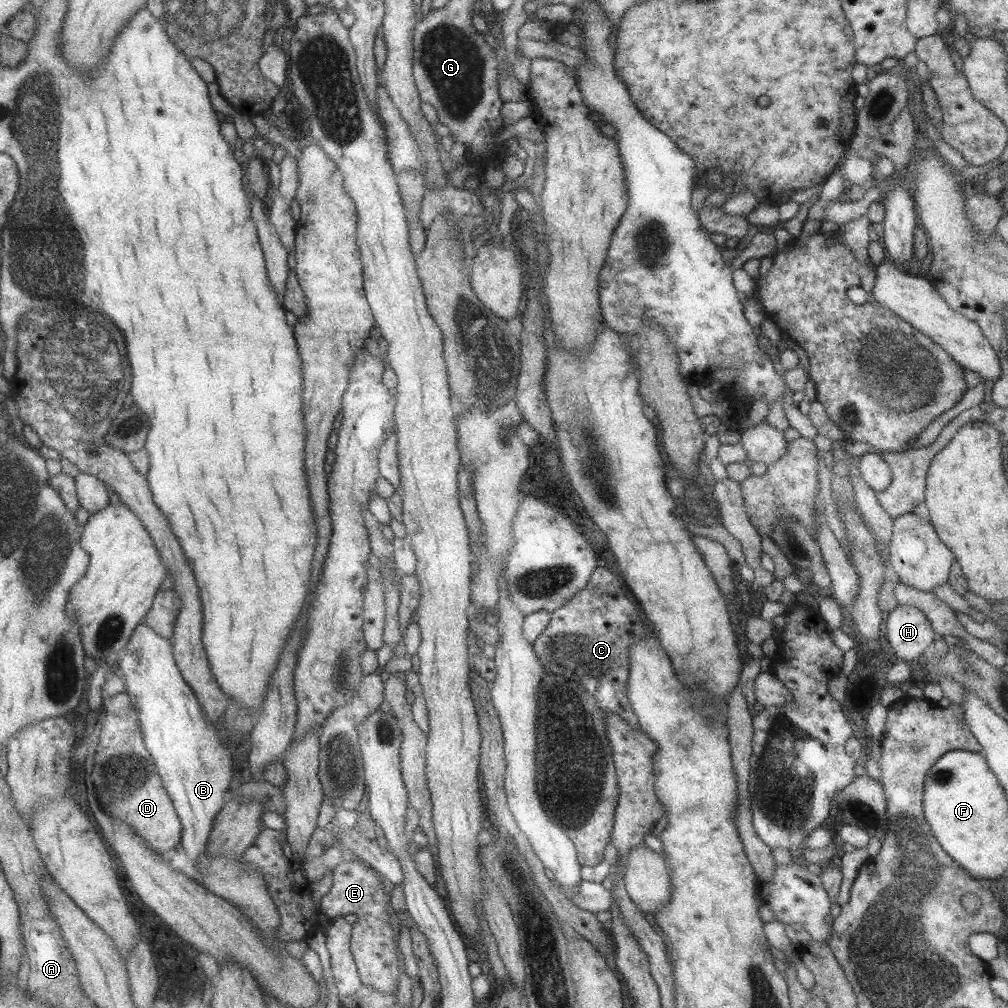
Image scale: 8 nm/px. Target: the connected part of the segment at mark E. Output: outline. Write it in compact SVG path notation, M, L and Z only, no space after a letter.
M355 859L342 860L332 868L332 886L319 900L319 914L329 917L341 917L345 914L355 914L356 920L350 924L350 955L361 983L365 986L387 994L396 992L399 981L399 966L397 966L396 941L393 939L393 928L389 925L387 907L390 905L383 883L367 863Z

